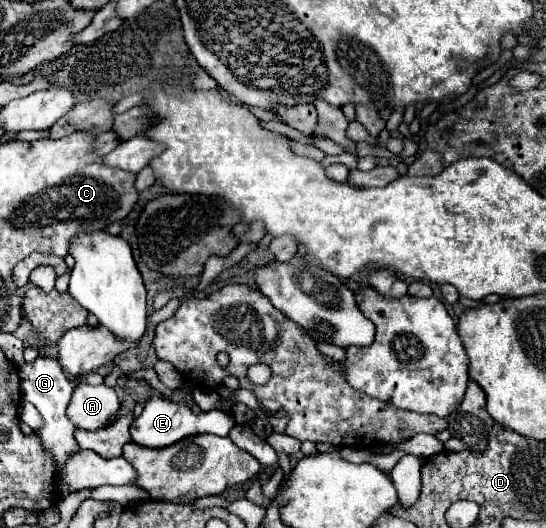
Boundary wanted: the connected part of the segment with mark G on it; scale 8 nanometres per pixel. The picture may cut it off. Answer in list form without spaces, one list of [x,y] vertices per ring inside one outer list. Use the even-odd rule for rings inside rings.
[[[39,356],[35,362],[23,364],[23,368],[19,370],[19,378],[21,378],[23,398],[29,400],[39,410],[39,414],[43,416],[43,428],[37,432],[37,436],[43,440],[43,446],[53,454],[57,468],[61,472],[65,458],[79,448],[75,442],[75,436],[73,436],[75,426],[71,424],[71,420],[65,414],[75,386],[67,378],[63,368],[59,368],[59,362],[55,358],[49,358],[49,356]]]

